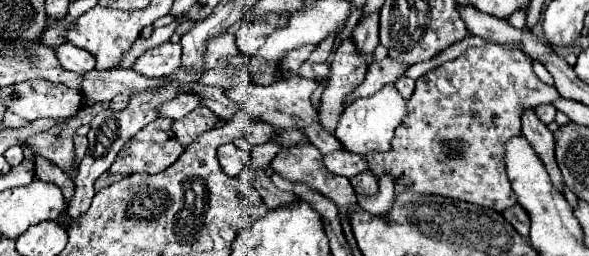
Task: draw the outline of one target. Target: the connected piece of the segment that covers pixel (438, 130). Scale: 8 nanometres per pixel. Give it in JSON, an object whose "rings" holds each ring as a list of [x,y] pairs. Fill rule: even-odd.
{"rings":[[[483,44],[467,48],[459,58],[425,72],[417,80],[415,92],[409,98],[409,116],[393,136],[393,148],[389,152],[373,152],[365,156],[369,170],[377,176],[391,174],[395,178],[395,192],[411,188],[419,194],[443,194],[493,208],[495,212],[515,206],[517,196],[511,190],[505,172],[505,142],[521,134],[521,112],[525,108],[533,108],[541,102],[551,104],[559,98],[559,92],[553,86],[543,84],[531,68],[533,60],[527,54],[507,50],[499,44]]]}

